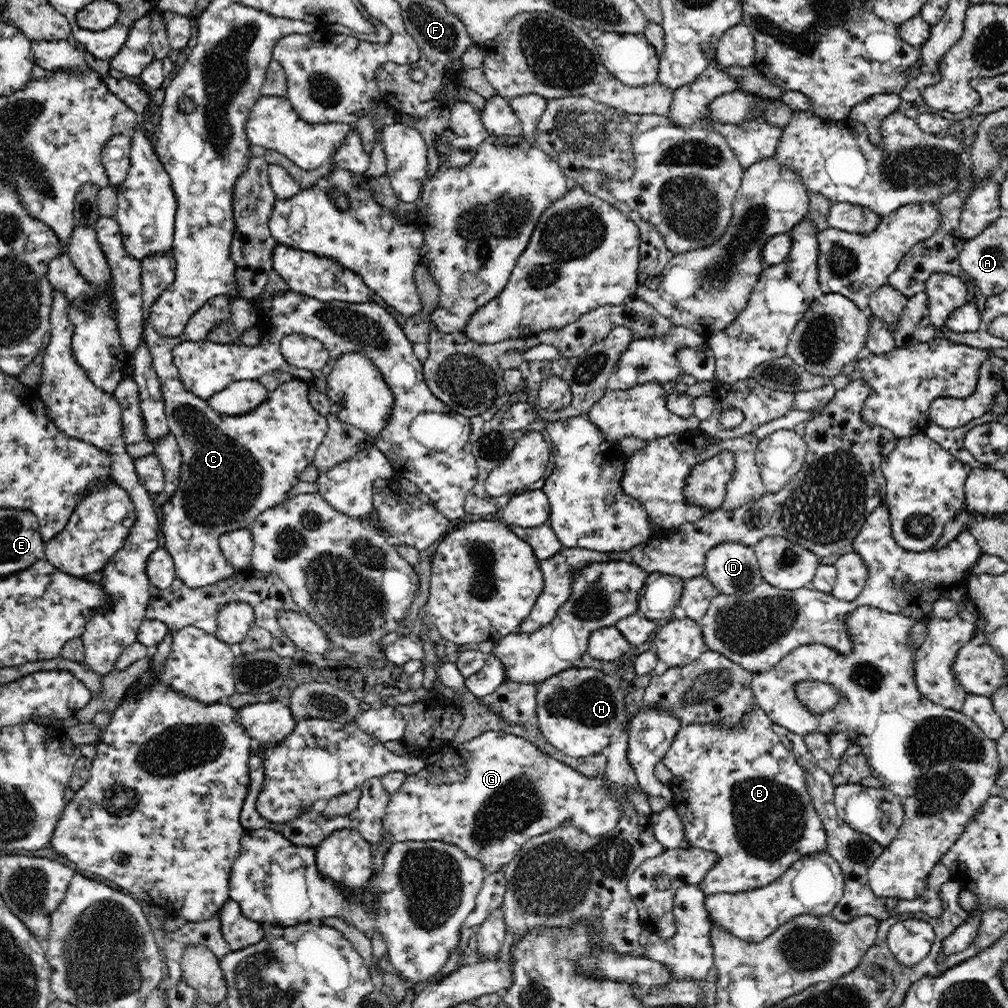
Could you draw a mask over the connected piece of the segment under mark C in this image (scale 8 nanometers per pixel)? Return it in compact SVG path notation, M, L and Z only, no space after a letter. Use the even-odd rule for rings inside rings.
M171 252L156 254L150 258L144 258L141 262L143 338L146 341L146 348L150 349L152 366L160 381L170 433L175 437L182 457L181 484L177 492L173 494L173 498L169 498L162 509L164 521L161 527L165 540L164 548L173 558L176 578L180 578L186 586L202 588L217 584L238 572L222 554L219 538L232 530L248 529L262 511L285 500L288 491L299 481L299 474L312 465L313 456L323 442L323 436L327 433L327 418L320 415L310 405L307 392L311 383L300 378L292 378L287 383L280 383L274 391L268 393L266 400L262 401L258 408L236 417L216 412L207 399L198 398L192 394L182 384L179 370L174 364L173 348L181 342L206 341L207 334L210 334L215 324L229 317L231 307L228 298L214 297L194 313L192 318L189 318L180 336L169 337L160 334L151 325L150 308L162 295L162 291L174 282L175 270L176 265Z

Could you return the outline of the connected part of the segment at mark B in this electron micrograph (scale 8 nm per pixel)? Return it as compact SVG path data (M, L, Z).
M752 706L750 712L742 714L742 720L737 722L736 726L718 720L712 724L699 722L682 727L678 730L673 744L670 745L669 752L662 757L661 761L671 772L672 780L668 784L672 788L673 795L671 806L677 811L684 823L685 838L688 839L689 846L703 848L715 852L719 856L713 867L706 873L705 878L696 884L705 895L720 892L744 893L756 888L768 887L771 882L780 878L796 860L802 858L802 855L810 854L811 851L827 850L827 834L822 819L815 812L811 796L807 792L804 769L798 764L797 758L785 746L782 746L778 735L773 731L773 720L770 720L762 708Z

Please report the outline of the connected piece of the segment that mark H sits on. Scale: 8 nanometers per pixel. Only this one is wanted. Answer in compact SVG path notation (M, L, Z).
M572 666L538 684L536 726L554 748L568 756L582 758L598 754L610 744L627 718L624 693L614 677L593 667Z

